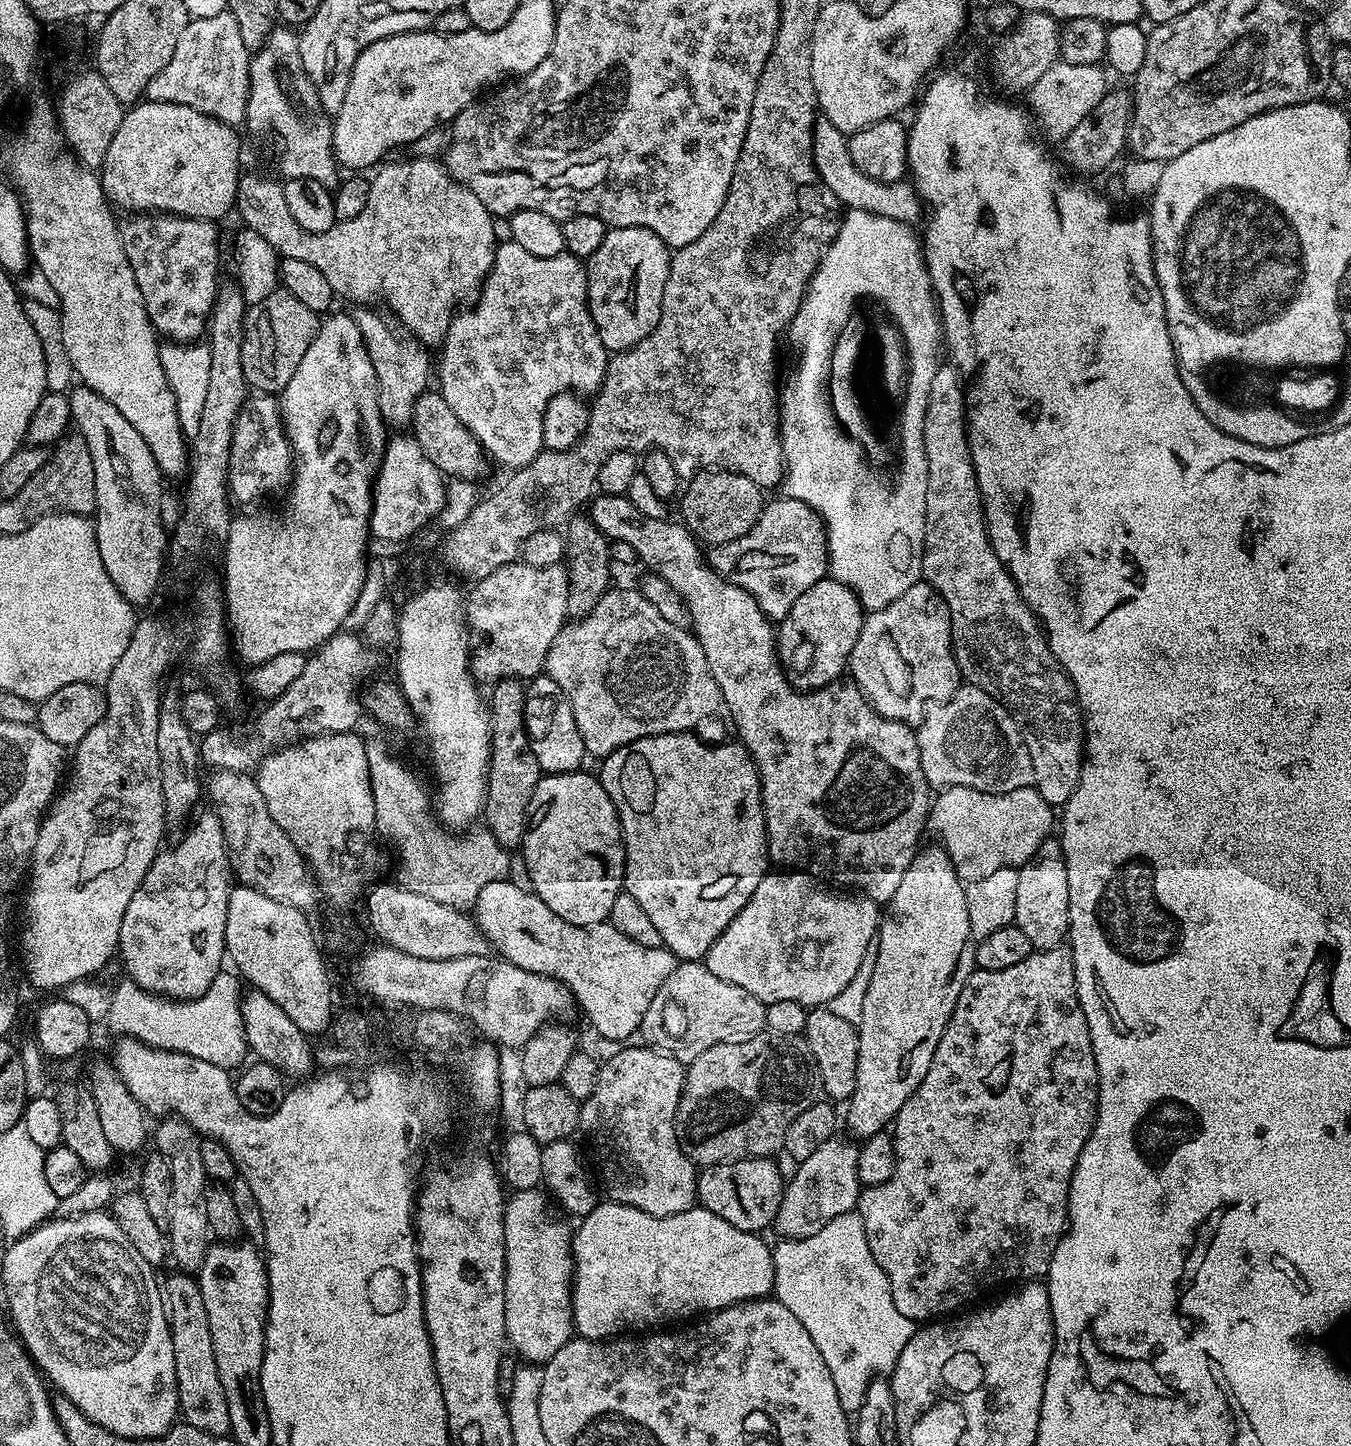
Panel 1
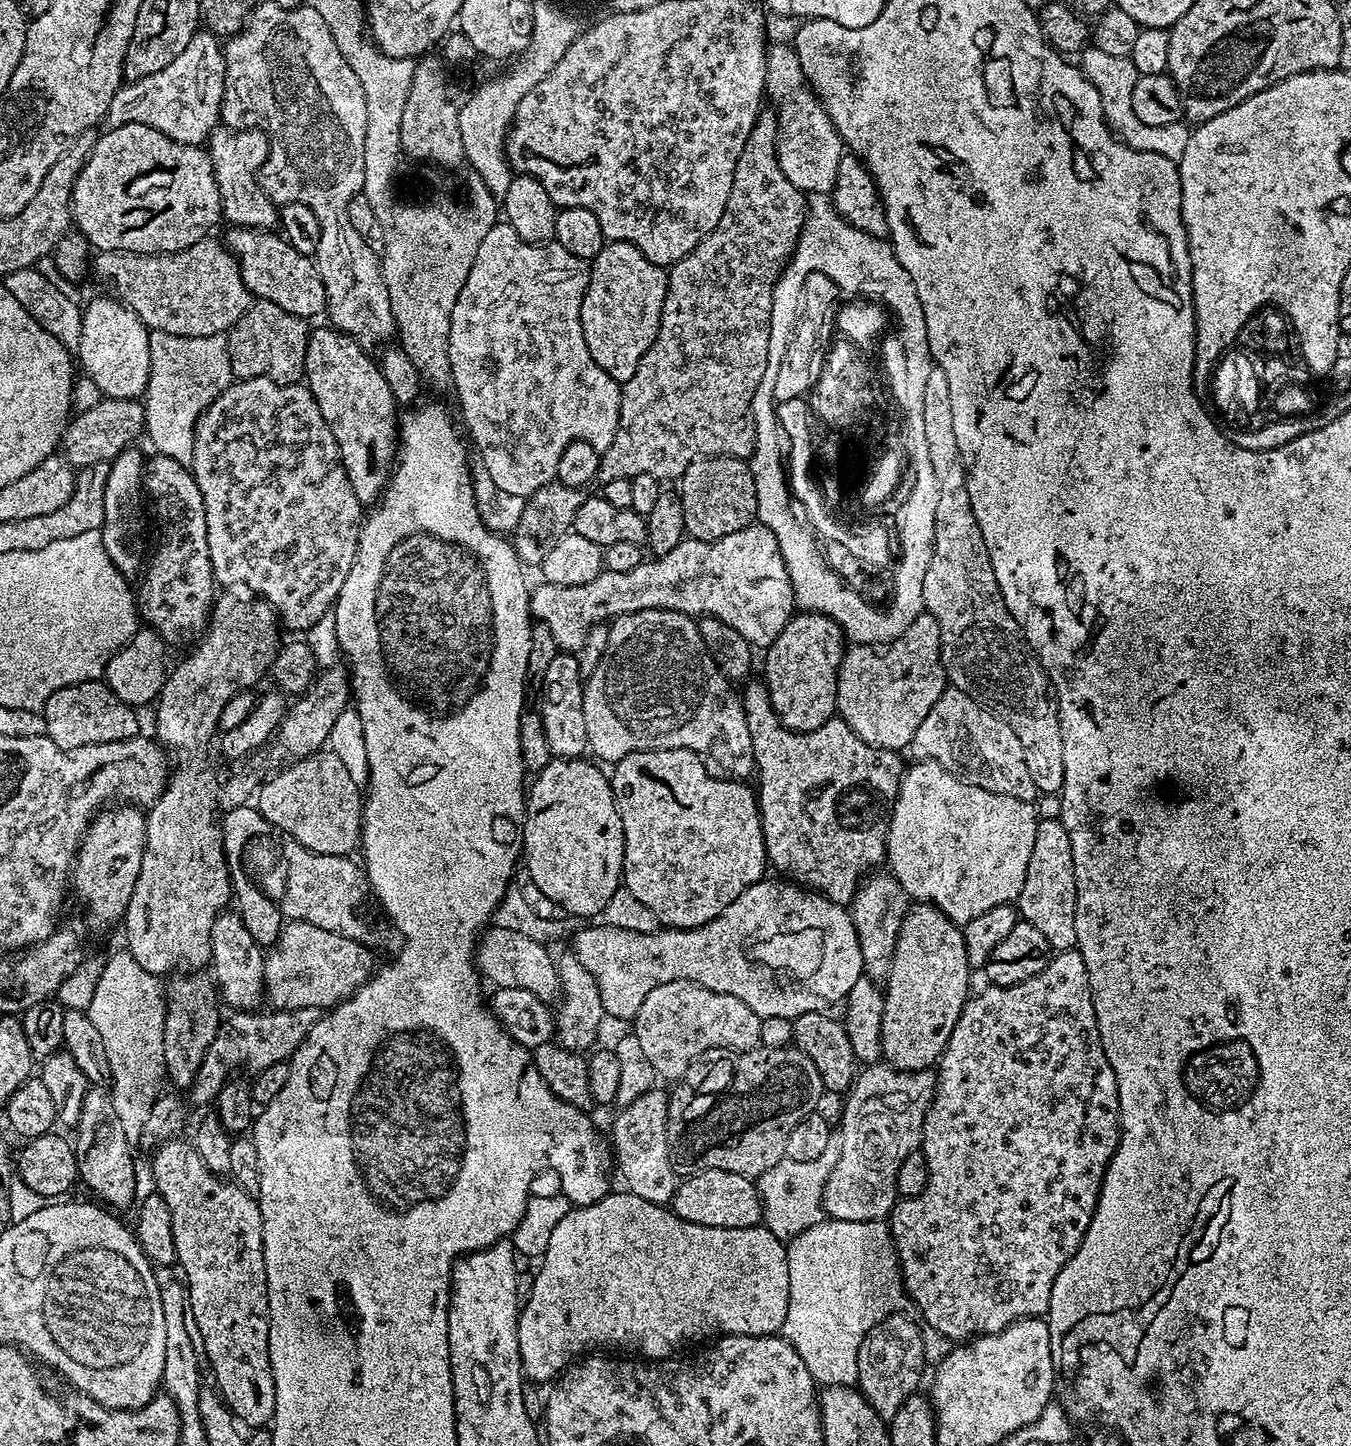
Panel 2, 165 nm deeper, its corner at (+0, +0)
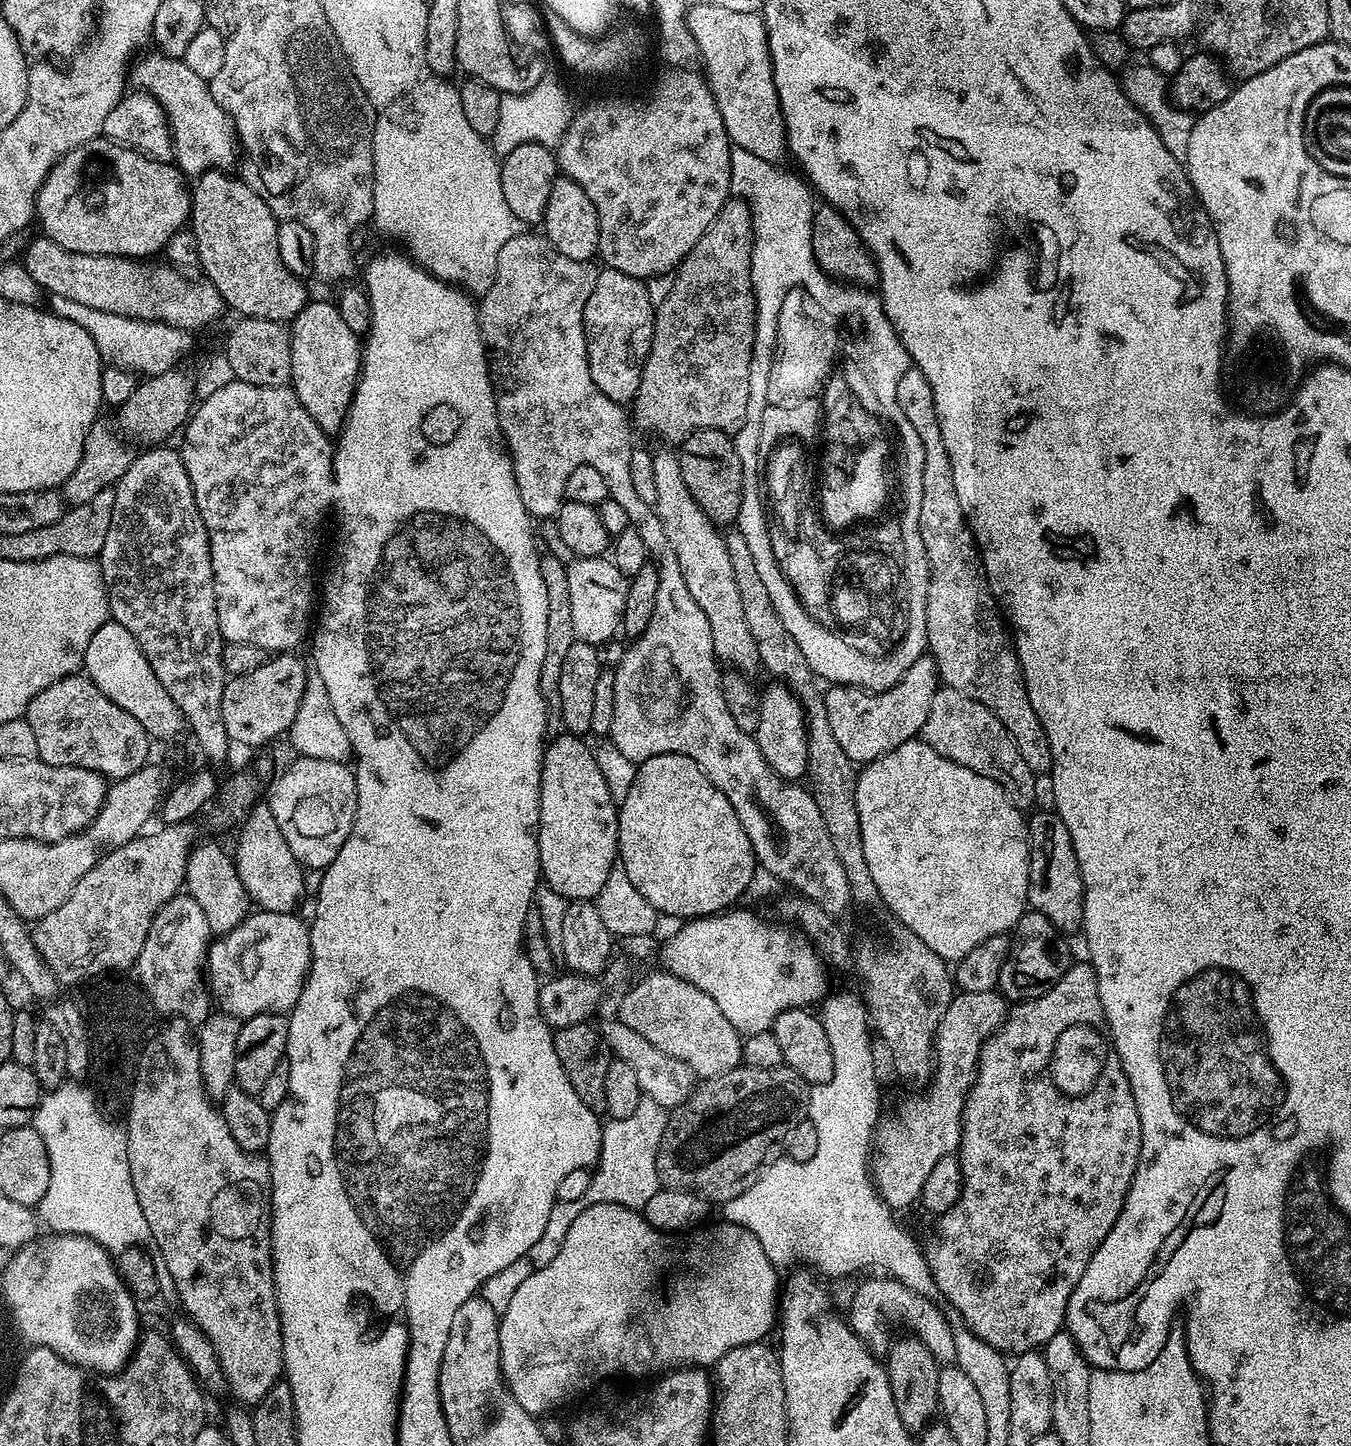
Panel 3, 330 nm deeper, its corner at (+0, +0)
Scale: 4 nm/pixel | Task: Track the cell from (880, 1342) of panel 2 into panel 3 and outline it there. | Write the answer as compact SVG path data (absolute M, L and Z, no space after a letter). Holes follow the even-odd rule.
M876 1274L873 1280L864 1280L856 1288L848 1304L846 1319L859 1340L864 1341L869 1352L887 1353L894 1339L892 1328L904 1328L905 1333L916 1336L929 1348L930 1354L941 1365L948 1366L955 1358L953 1325L944 1317L945 1309L937 1301L914 1294L901 1280L894 1280L884 1274Z

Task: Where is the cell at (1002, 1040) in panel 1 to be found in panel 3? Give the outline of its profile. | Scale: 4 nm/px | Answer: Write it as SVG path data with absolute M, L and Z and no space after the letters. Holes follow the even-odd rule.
M1072 962L1067 965L1062 974L1062 978L1053 986L1049 992L1042 994L1033 1000L1021 1000L1013 1003L1007 1009L1007 1016L1003 1020L1003 1024L985 1040L981 1046L980 1060L976 1068L976 1078L968 1091L968 1097L964 1099L964 1113L960 1119L960 1146L958 1149L958 1159L960 1162L960 1170L962 1172L962 1190L958 1202L954 1202L954 1206L950 1206L950 1210L946 1210L943 1216L939 1217L940 1224L940 1240L936 1240L932 1244L932 1249L928 1248L926 1257L930 1266L930 1274L934 1274L934 1282L938 1284L938 1290L941 1297L946 1301L947 1307L960 1315L959 1319L969 1328L970 1331L977 1335L982 1342L986 1342L992 1348L996 1348L998 1352L1003 1354L1019 1354L1021 1352L1034 1352L1043 1349L1046 1342L1050 1342L1050 1338L1054 1338L1054 1334L1058 1334L1065 1327L1064 1315L1066 1314L1066 1306L1070 1302L1070 1294L1074 1294L1074 1286L1078 1286L1078 1282L1082 1278L1082 1274L1086 1270L1086 1266L1090 1262L1090 1258L1098 1250L1098 1246L1106 1238L1106 1234L1110 1234L1110 1230L1114 1226L1114 1222L1118 1222L1118 1214L1122 1210L1122 1206L1126 1202L1126 1194L1130 1190L1130 1182L1134 1178L1134 1170L1138 1166L1138 1158L1140 1157L1140 1147L1142 1146L1142 1126L1138 1118L1138 1106L1134 1102L1134 1094L1130 1090L1130 1082L1126 1078L1126 1074L1122 1070L1122 1062L1110 1064L1106 1068L1106 1074L1102 1076L1098 1088L1094 1092L1062 1092L1062 1086L1058 1084L1058 1076L1056 1076L1056 1066L1054 1066L1054 1058L1060 1046L1060 1036L1064 1028L1084 1028L1084 1024L1105 1024L1104 1011L1102 1010L1102 1002L1098 998L1098 986L1096 985L1096 972L1092 969L1091 963L1088 962Z

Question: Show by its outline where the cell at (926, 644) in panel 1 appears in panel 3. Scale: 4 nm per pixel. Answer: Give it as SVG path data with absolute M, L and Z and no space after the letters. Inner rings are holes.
M931 655L920 656L905 672L898 683L885 692L867 692L857 687L832 686L824 697L826 714L830 718L830 730L834 730L834 738L838 738L838 746L846 750L846 754L857 765L863 766L869 760L885 756L890 750L902 746L907 740L919 737L922 726L926 722L926 714L930 714L930 702L934 702L934 694L938 687L936 662Z

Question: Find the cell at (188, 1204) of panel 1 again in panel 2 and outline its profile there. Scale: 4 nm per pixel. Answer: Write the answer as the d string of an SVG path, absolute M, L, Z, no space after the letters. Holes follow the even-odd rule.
M193 970L177 975L173 980L176 981L166 988L164 1070L167 1079L172 1079L173 1089L188 1090L198 1074L198 1066L202 1066L202 1058L206 1058L206 1050L210 1050L210 1042L214 1042L214 1034L220 1028L222 1015L216 1009L218 989L207 971Z

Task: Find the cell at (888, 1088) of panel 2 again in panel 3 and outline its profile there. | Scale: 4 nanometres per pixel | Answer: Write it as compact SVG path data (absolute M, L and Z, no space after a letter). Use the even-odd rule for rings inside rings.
M995 989L953 995L935 1034L933 1080L925 1087L927 1093L902 1101L900 1116L877 1123L870 1171L880 1199L889 1208L899 1210L915 1205L938 1158L951 1156L959 1149L964 1099L976 1078L981 1046L1003 1024L1007 1009L1008 1002Z

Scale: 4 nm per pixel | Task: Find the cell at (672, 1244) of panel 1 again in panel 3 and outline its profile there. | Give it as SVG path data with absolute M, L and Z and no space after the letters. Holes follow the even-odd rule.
M595 1204L584 1208L578 1218L566 1230L566 1238L562 1248L554 1257L550 1266L535 1269L522 1282L521 1288L514 1293L510 1306L500 1316L500 1373L504 1376L504 1385L512 1392L512 1397L533 1418L555 1413L559 1404L567 1402L571 1396L579 1394L583 1388L592 1384L592 1379L604 1380L607 1376L616 1376L623 1370L628 1376L640 1376L643 1372L663 1373L665 1370L687 1368L689 1366L715 1366L730 1350L747 1344L759 1344L765 1339L768 1331L775 1329L778 1324L778 1293L782 1288L781 1277L776 1277L777 1265L766 1258L766 1250L762 1244L742 1226L734 1226L727 1222L719 1222L709 1232L696 1230L691 1233L689 1240L680 1234L662 1235L656 1228L650 1227L643 1215L635 1208L626 1208L621 1204Z

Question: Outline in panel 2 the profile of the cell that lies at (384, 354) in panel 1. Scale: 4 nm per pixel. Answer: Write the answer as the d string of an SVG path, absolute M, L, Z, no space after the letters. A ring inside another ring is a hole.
M262 2L254 9L241 32L236 33L223 45L224 61L226 62L226 78L224 79L224 97L220 107L221 121L229 128L243 130L245 128L259 128L261 132L268 135L268 160L260 167L259 181L262 190L266 190L268 197L278 206L302 202L302 206L310 206L314 214L318 214L318 222L322 230L322 238L318 238L318 250L315 254L316 268L322 274L322 286L326 286L326 316L329 316L331 327L337 328L339 332L345 332L347 336L353 336L357 342L366 350L372 350L375 344L384 346L388 340L397 335L396 323L394 322L394 310L390 310L390 290L386 290L384 275L380 269L381 257L368 245L369 241L354 226L350 226L350 202L355 196L361 195L364 190L364 179L366 178L366 126L368 115L366 114L366 94L362 90L362 82L358 82L354 70L350 70L350 62L342 58L342 50L338 50L338 42L334 42L334 34L330 26L326 26L322 14L318 10L307 6L298 8L283 8L275 2Z

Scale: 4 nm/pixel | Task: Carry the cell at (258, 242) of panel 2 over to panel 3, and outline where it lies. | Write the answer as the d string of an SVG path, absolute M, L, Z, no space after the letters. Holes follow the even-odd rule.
M224 170L203 172L195 177L191 185L192 215L190 231L196 240L196 259L199 267L204 267L203 275L207 283L213 284L225 305L232 308L241 317L253 316L267 320L291 322L305 304L310 295L304 289L305 281L286 270L286 262L282 262L282 254L278 254L278 217L266 206L266 202L243 179L236 180Z

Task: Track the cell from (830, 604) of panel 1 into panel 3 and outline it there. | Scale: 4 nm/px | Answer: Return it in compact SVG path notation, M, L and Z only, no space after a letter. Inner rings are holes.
M779 682L769 683L769 688L759 693L758 726L754 733L762 758L783 780L800 782L808 770L808 721L800 699L788 687Z

